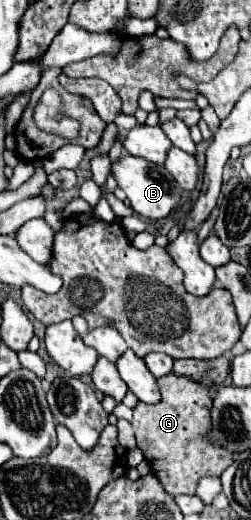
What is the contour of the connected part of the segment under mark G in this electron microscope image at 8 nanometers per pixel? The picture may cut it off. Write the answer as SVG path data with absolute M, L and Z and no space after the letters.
M168 373L164 377L158 379L158 387L162 393L160 403L156 405L148 405L148 403L140 403L132 409L134 417L132 417L132 427L136 433L136 441L138 447L144 453L144 459L150 463L152 473L160 479L162 487L172 495L194 495L196 487L198 487L198 479L200 477L220 477L222 471L232 465L234 455L232 451L224 451L224 447L220 447L220 443L210 441L208 435L212 431L212 423L210 423L210 409L212 409L212 399L210 399L210 387L204 387L202 383L196 383L184 375L176 375L176 373Z

